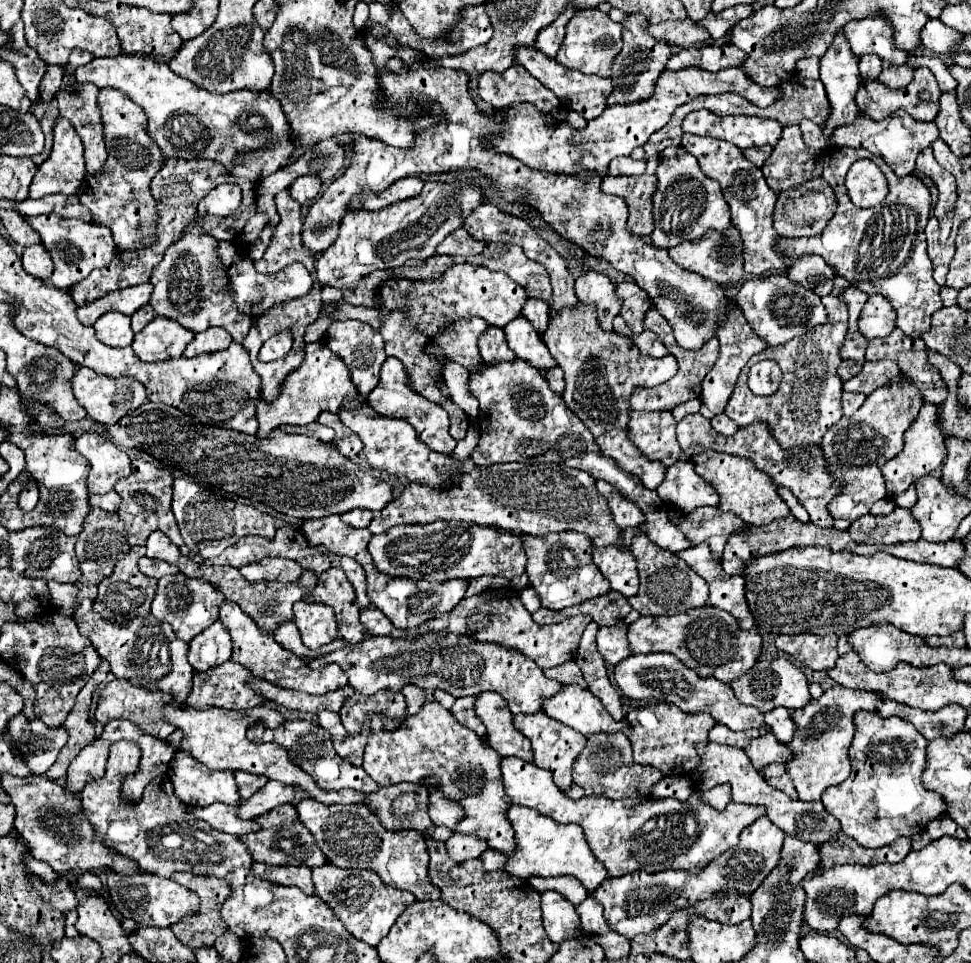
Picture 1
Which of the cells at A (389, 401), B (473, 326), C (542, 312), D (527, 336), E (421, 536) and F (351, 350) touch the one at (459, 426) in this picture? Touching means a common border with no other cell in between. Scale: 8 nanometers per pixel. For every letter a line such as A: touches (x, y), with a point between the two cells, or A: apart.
A: touches (424, 397)
B: touches (460, 319)
C: touches (522, 306)
D: touches (510, 320)
E: apart
F: touches (384, 342)

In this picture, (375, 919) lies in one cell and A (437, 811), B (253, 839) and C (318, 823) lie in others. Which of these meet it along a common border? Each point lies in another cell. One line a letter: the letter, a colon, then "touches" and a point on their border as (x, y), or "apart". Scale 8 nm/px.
A: apart
B: touches (320, 865)
C: touches (376, 874)

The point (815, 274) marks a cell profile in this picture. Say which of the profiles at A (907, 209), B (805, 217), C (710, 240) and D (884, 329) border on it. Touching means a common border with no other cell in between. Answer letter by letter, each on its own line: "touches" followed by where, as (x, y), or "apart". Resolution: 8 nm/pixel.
A: touches (820, 256)
B: apart
C: apart
D: apart

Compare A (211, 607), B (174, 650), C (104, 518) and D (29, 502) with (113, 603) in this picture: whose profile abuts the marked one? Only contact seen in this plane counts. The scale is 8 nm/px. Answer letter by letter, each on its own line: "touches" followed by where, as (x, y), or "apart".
A: touches (154, 596)
B: touches (112, 621)
C: touches (112, 572)
D: apart

